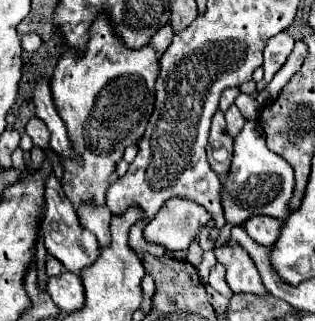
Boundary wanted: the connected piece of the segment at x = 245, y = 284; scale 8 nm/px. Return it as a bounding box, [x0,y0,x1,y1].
[216,243,270,297]

